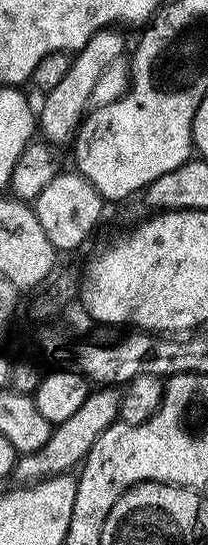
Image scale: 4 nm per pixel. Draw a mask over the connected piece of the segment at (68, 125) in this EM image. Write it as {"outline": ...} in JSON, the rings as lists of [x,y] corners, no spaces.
{"outline":[[[108,28],[89,36],[87,43],[74,51],[68,74],[57,83],[57,88],[46,91],[44,98],[47,99],[44,100],[43,107],[40,105],[37,110],[37,126],[48,143],[70,143],[74,139],[79,129],[79,123],[92,109],[91,97],[97,80],[100,79],[100,75],[104,74],[104,69],[108,67],[109,62],[124,57],[125,51],[128,49],[127,38],[122,33],[126,34],[122,29]]]}

